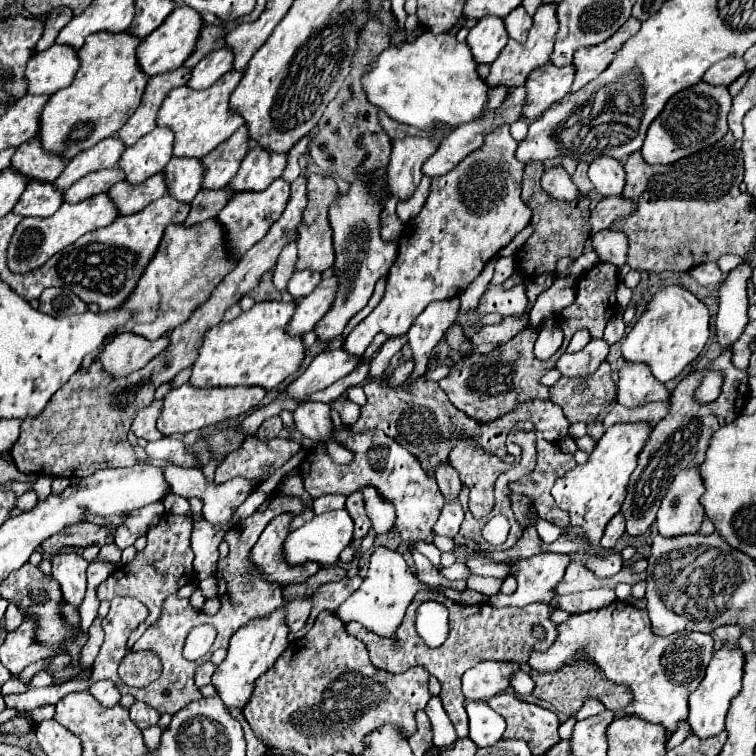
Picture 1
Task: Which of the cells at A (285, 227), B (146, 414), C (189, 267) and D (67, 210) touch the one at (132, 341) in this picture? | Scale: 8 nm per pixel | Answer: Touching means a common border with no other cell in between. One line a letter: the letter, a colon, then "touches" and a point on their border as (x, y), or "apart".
A: touches (133, 370)
B: apart
C: touches (143, 336)
D: apart

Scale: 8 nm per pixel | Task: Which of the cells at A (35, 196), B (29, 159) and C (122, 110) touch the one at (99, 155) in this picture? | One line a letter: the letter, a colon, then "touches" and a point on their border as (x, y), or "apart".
A: touches (57, 188)
B: touches (59, 174)
C: touches (90, 147)

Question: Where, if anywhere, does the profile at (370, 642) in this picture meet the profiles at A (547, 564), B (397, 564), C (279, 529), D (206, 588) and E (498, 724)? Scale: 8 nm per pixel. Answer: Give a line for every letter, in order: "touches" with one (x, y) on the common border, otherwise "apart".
A: touches (516, 606)
B: touches (397, 628)
C: apart
D: apart
E: touches (467, 719)

